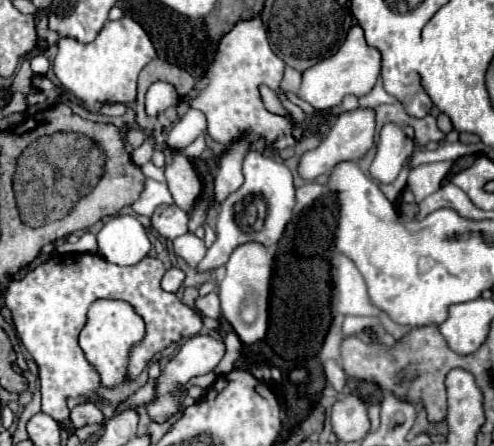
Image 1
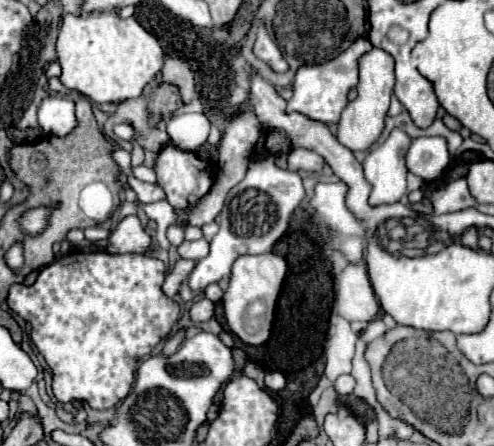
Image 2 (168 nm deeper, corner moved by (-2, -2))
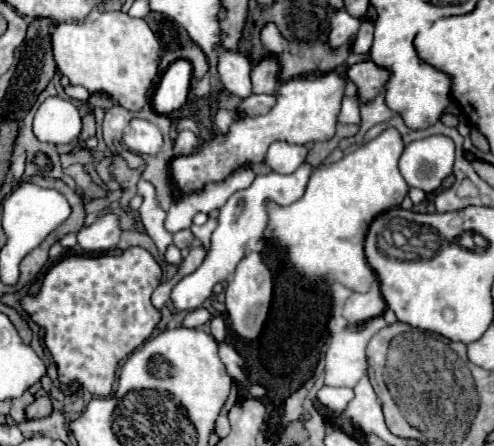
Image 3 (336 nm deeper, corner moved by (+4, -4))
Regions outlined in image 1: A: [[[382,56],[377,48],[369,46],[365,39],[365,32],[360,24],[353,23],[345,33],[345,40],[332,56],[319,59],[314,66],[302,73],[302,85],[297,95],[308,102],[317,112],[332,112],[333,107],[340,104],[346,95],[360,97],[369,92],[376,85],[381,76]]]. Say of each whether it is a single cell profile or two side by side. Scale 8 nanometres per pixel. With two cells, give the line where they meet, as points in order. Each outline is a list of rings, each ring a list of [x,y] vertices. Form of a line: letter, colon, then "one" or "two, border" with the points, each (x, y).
A: one

